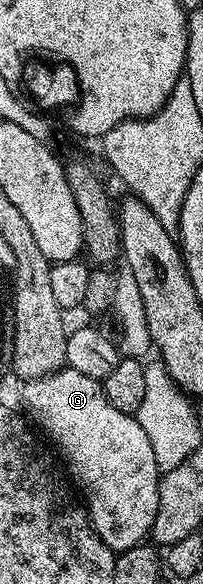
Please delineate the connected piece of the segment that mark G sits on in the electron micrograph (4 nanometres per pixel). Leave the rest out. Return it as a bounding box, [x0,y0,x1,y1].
[23,366,162,554]

